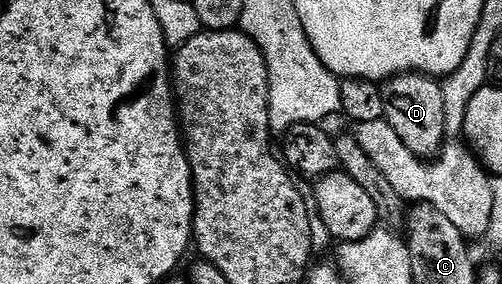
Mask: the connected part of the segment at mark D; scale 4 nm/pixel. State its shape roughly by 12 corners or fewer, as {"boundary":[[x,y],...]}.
{"boundary":[[429,74],[382,83],[385,121],[419,158],[448,141],[442,85]]}

